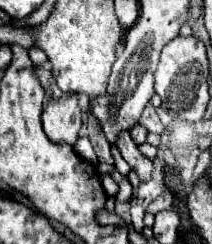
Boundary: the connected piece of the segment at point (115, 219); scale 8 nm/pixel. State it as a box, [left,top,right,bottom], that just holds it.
[96,210,126,226]

